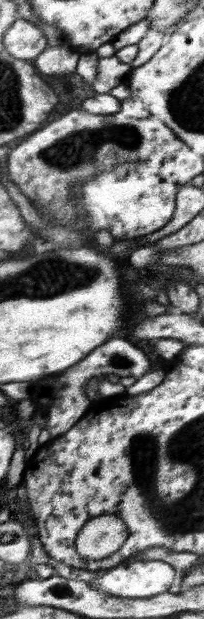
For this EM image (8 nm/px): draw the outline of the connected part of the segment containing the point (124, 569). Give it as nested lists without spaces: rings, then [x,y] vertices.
[[[135,560],[103,570],[89,586],[109,596],[147,599],[169,591],[175,574],[175,567],[162,560]]]

